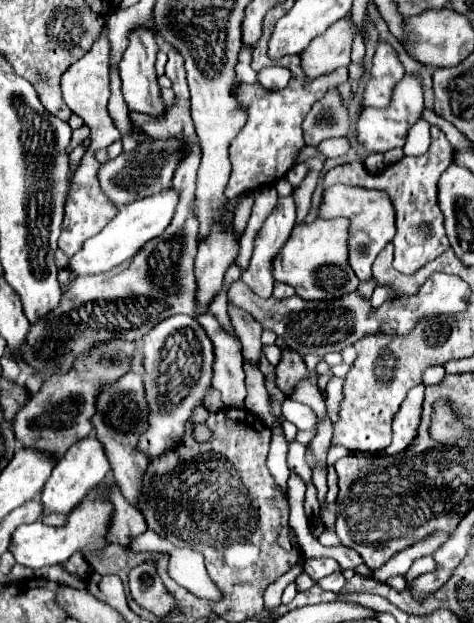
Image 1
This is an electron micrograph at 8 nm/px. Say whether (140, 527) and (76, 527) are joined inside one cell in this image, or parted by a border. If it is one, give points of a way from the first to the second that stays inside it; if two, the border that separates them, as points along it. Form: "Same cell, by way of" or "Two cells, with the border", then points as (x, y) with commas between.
Two cells, with the border (107, 544), (105, 536), (108, 532), (109, 520), (113, 513), (113, 505), (105, 496), (109, 491), (108, 485)

